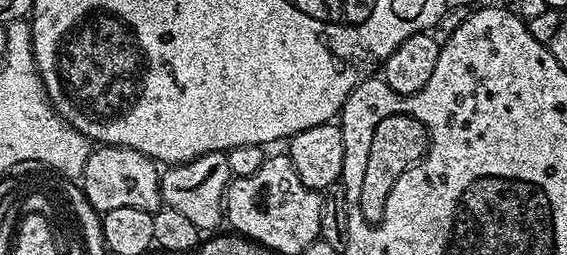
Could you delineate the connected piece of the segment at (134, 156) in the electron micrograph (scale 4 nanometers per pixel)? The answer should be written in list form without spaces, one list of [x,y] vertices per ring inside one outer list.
[[[100,144],[89,153],[84,165],[84,198],[89,207],[101,215],[114,208],[142,208],[155,212],[162,206],[159,180],[161,173],[161,167],[157,163],[134,148]]]

